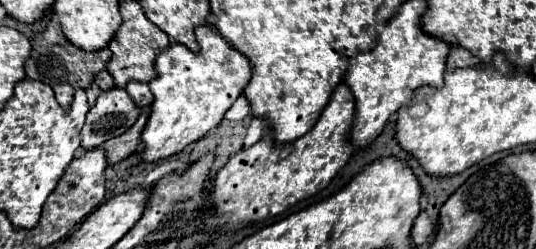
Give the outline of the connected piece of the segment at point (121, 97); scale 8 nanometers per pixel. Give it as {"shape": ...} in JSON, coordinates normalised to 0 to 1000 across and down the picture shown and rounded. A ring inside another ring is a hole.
{"shape":[[[205,357],[190,373],[160,462],[153,518],[153,598],[175,598],[209,550],[235,534],[261,470],[261,430],[235,357]]]}

